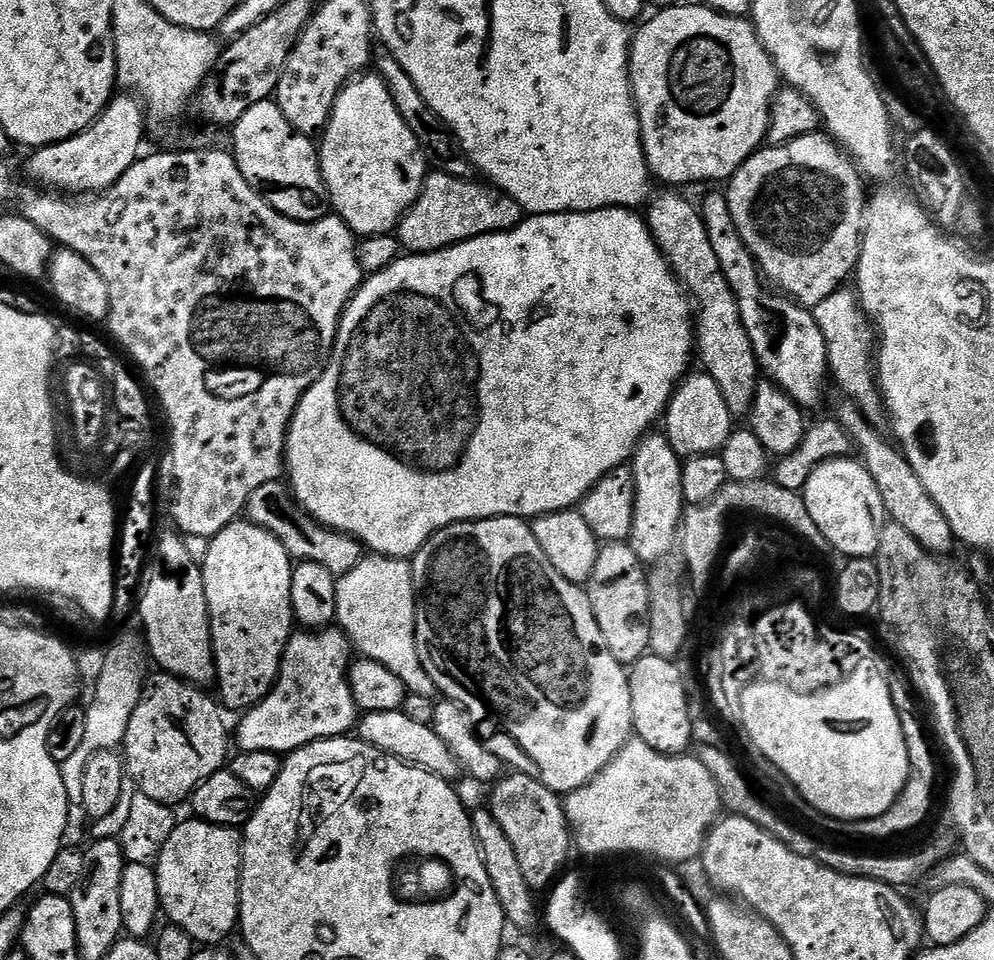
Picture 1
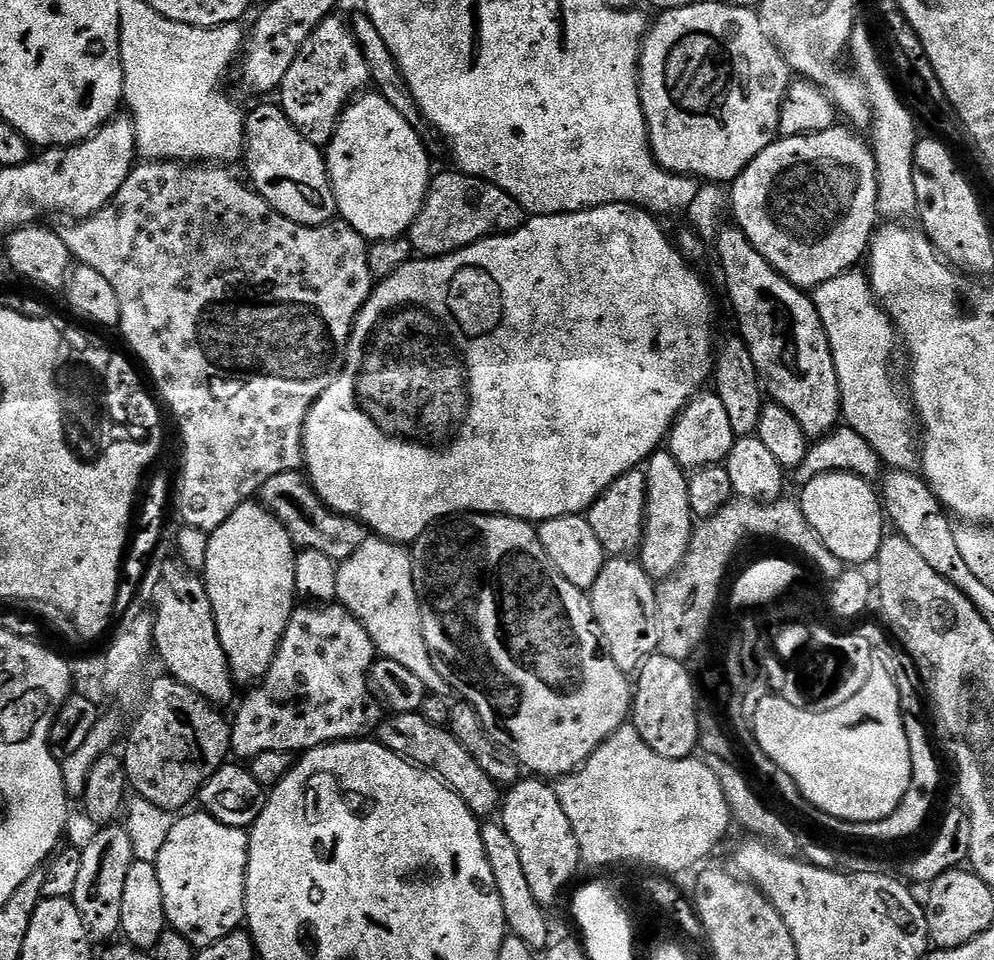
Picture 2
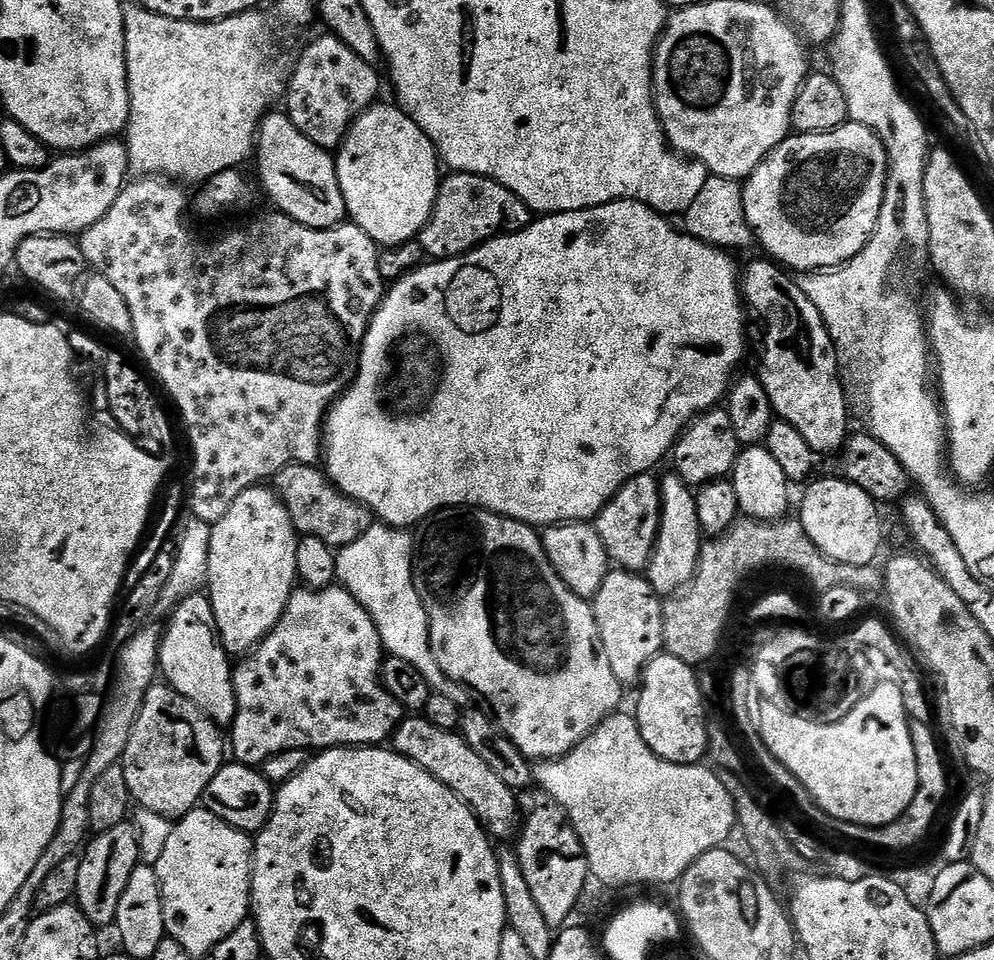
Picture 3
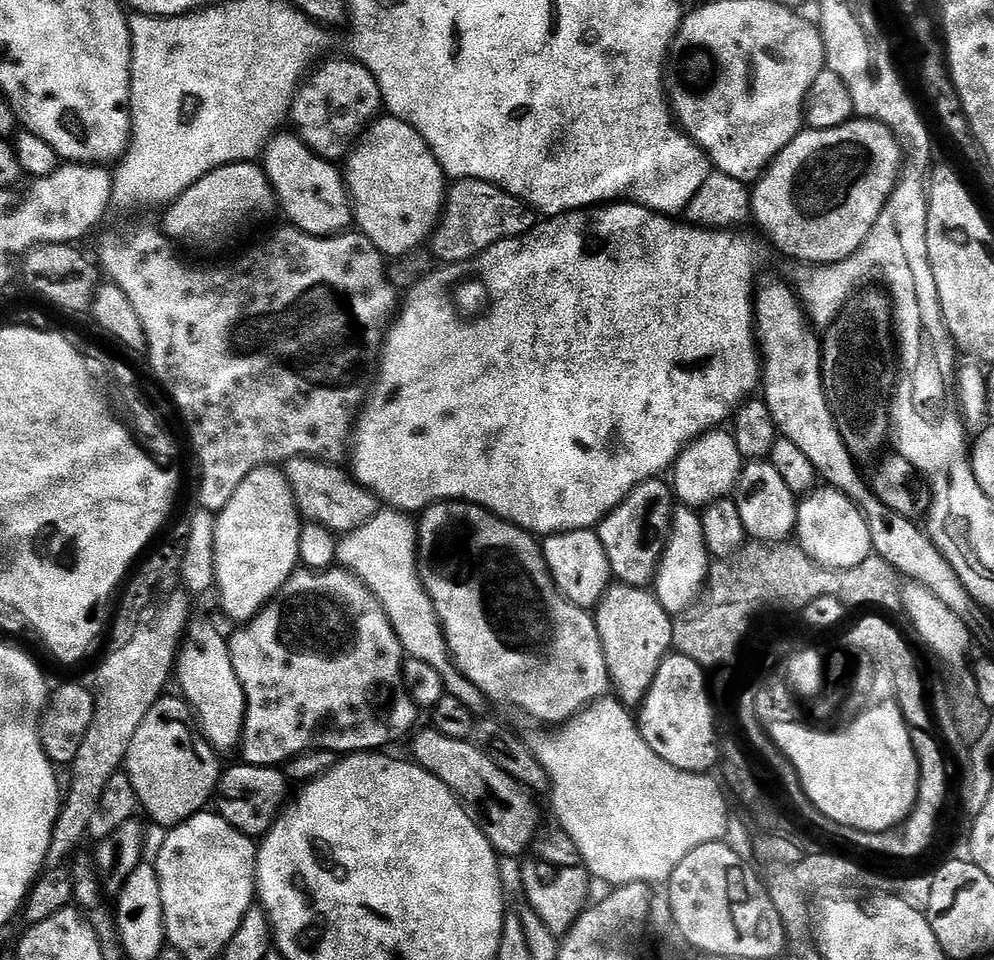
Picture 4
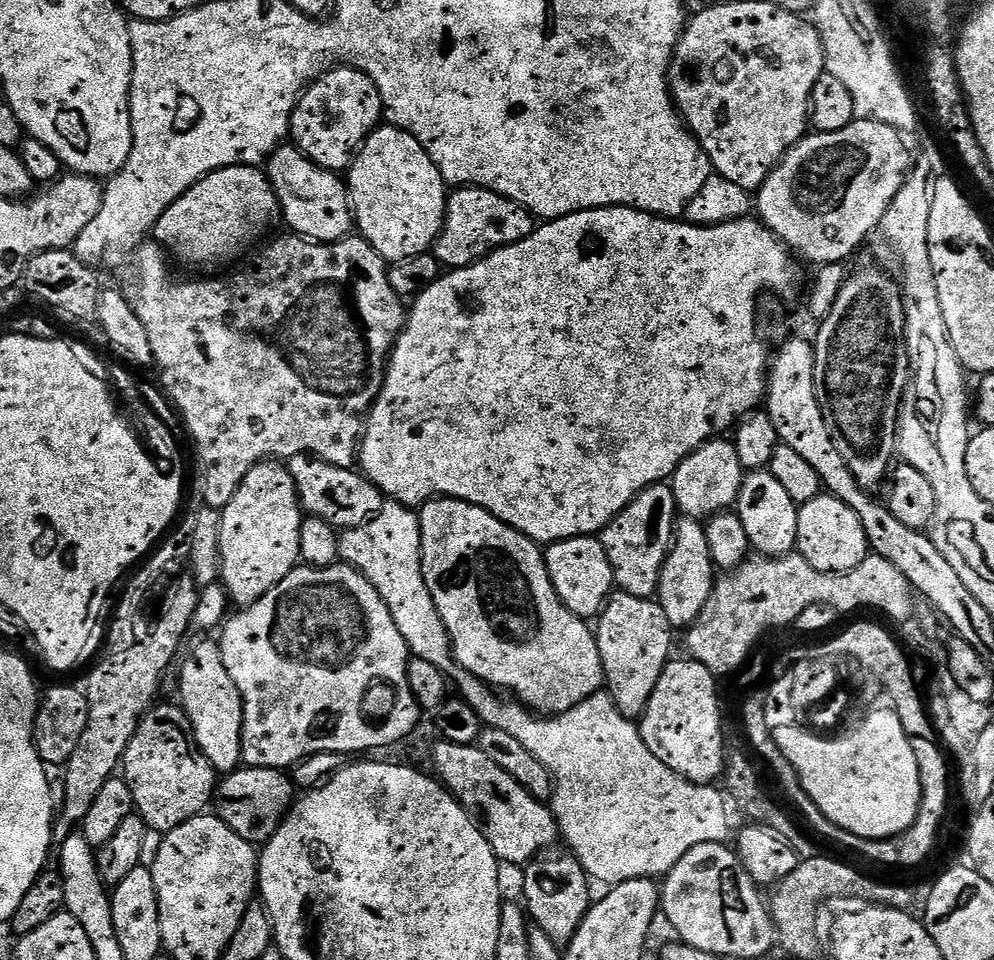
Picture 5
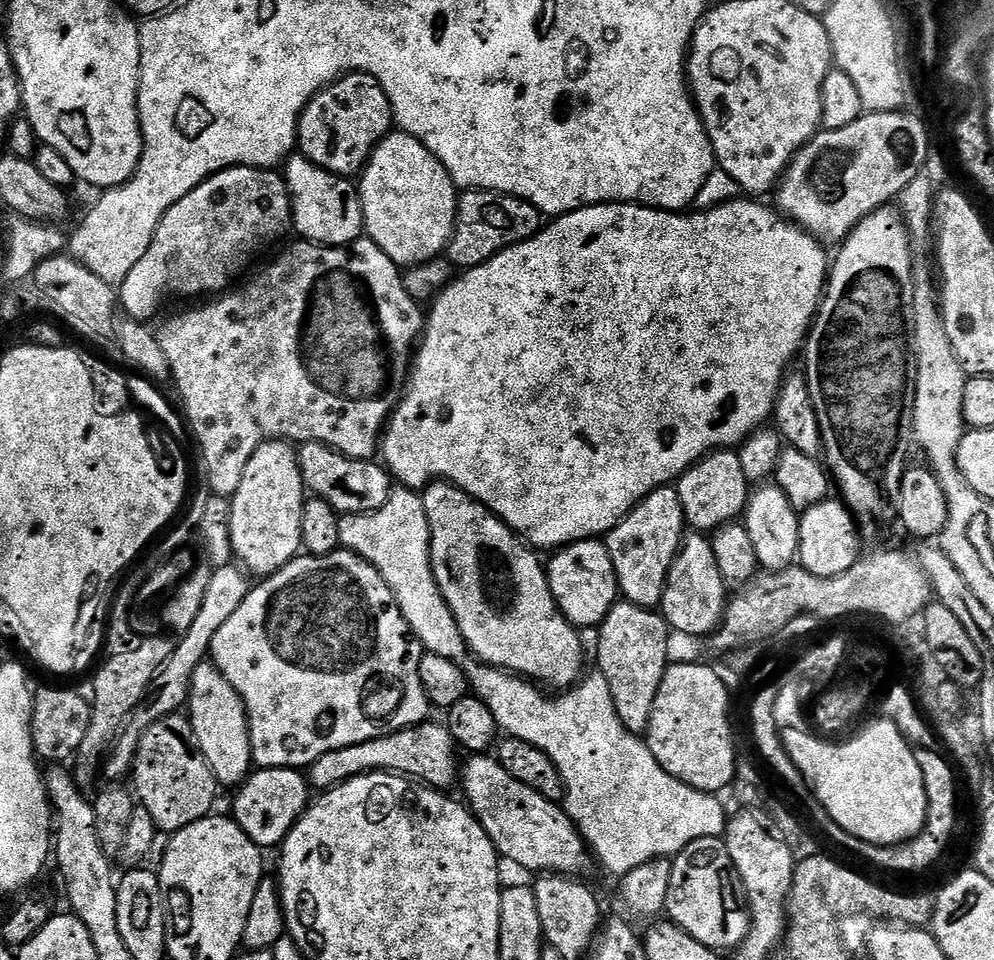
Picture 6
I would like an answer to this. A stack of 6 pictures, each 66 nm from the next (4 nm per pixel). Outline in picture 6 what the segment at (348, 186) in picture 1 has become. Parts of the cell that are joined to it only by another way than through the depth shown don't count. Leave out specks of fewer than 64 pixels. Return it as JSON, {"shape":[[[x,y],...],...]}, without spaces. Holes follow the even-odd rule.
{"shape":[[[393,130],[372,152],[363,172],[358,176],[360,204],[364,208],[364,232],[395,264],[411,266],[437,259],[447,249],[456,225],[458,189],[448,171],[410,134]]]}

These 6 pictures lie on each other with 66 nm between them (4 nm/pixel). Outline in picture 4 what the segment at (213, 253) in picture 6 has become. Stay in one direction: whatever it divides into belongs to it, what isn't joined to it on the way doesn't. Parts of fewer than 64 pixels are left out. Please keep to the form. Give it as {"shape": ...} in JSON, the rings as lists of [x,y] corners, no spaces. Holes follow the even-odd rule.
{"shape":[[[245,162],[242,164],[227,164],[210,174],[206,178],[198,178],[190,190],[186,190],[178,199],[167,205],[162,230],[173,242],[185,240],[188,244],[220,244],[231,236],[240,236],[251,224],[259,220],[268,220],[275,212],[278,212],[278,201],[276,191],[268,181],[263,167],[256,162]]]}

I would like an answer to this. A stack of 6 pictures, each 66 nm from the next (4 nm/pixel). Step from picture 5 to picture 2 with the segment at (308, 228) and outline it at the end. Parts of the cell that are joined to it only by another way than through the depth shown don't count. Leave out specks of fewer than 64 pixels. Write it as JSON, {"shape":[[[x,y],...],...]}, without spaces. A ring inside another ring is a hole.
{"shape":[[[268,102],[257,103],[260,105],[247,113],[244,125],[243,159],[248,160],[247,179],[251,187],[260,193],[274,212],[302,226],[317,228],[333,223],[338,213],[325,153],[306,142],[275,103],[264,103]]]}

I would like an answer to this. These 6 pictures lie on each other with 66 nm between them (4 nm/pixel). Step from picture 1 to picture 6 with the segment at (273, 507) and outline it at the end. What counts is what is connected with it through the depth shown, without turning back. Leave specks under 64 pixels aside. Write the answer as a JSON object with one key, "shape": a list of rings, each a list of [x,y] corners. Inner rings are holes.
{"shape":[[[301,444],[298,455],[305,489],[315,499],[327,502],[341,516],[361,516],[386,506],[394,481],[383,463],[375,459],[349,460],[325,444]]]}

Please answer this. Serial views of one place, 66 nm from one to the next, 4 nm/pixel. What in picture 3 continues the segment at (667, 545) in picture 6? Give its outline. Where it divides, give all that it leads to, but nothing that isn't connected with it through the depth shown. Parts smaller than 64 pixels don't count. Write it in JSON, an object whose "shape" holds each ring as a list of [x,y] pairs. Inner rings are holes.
{"shape":[[[643,472],[641,476],[630,478],[630,482],[616,491],[614,498],[596,515],[594,521],[598,538],[602,538],[602,546],[606,546],[609,561],[625,572],[643,573],[656,550],[656,539],[660,533],[660,480],[654,477],[652,472]]]}

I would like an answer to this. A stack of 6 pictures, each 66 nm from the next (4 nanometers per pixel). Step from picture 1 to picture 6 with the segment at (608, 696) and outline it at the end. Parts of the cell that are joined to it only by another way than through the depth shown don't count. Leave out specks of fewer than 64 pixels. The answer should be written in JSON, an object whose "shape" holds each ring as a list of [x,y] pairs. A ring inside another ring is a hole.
{"shape":[[[437,480],[429,484],[422,495],[430,526],[432,573],[446,606],[450,606],[458,622],[458,630],[468,651],[482,664],[503,668],[505,672],[523,676],[537,685],[552,690],[571,688],[585,671],[584,644],[580,641],[581,633],[576,625],[560,613],[550,590],[545,565],[542,560],[540,564],[536,557],[539,555],[486,505],[479,504],[473,496],[461,488],[455,488],[448,481]]]}

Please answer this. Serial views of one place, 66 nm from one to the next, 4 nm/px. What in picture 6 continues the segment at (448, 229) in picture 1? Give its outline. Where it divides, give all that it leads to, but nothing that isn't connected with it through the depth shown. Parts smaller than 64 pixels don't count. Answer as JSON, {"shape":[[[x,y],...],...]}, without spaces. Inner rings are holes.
{"shape":[[[468,190],[456,201],[456,225],[448,241],[446,258],[457,270],[476,268],[502,250],[526,242],[541,227],[542,213],[530,202],[517,196],[501,196],[498,192]]]}

